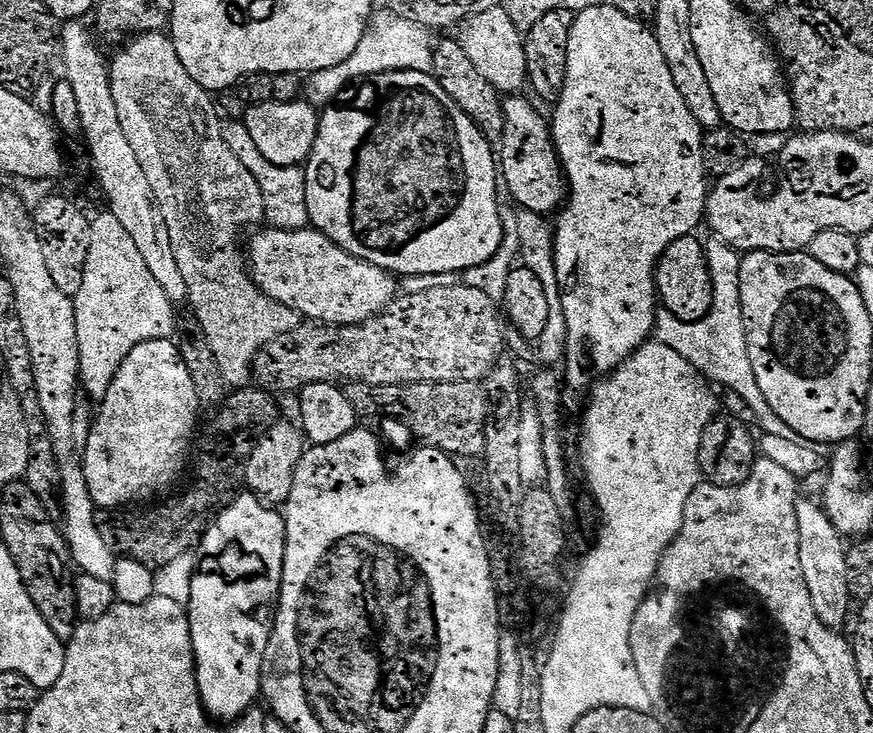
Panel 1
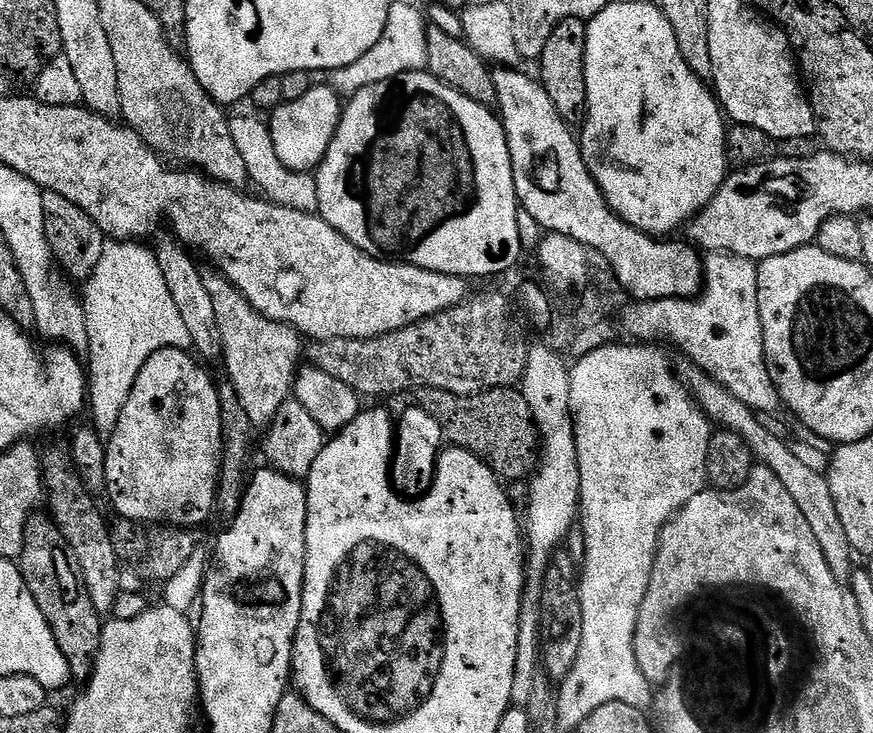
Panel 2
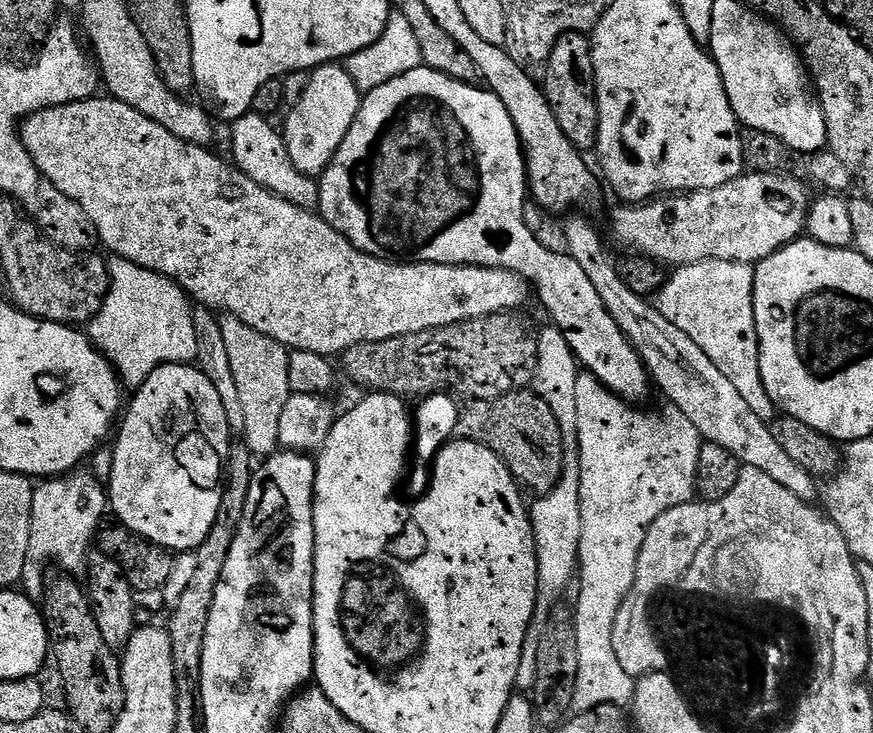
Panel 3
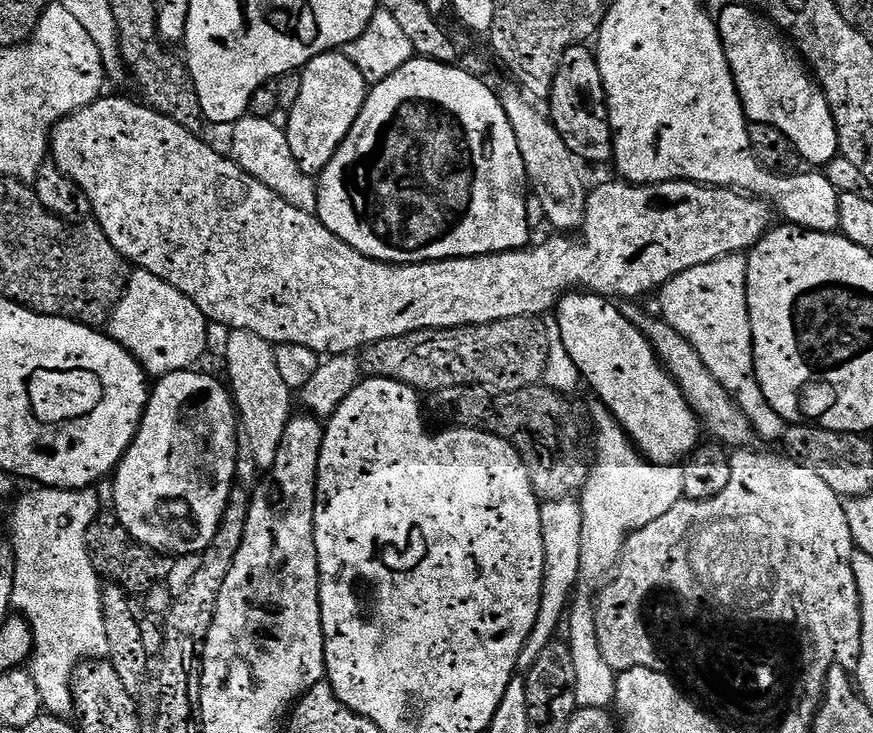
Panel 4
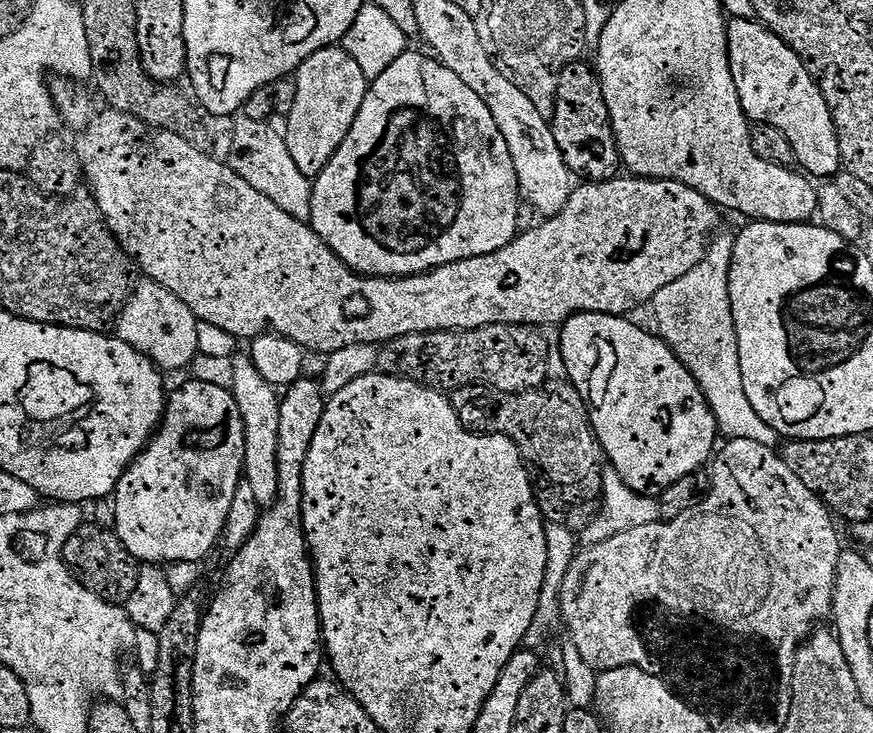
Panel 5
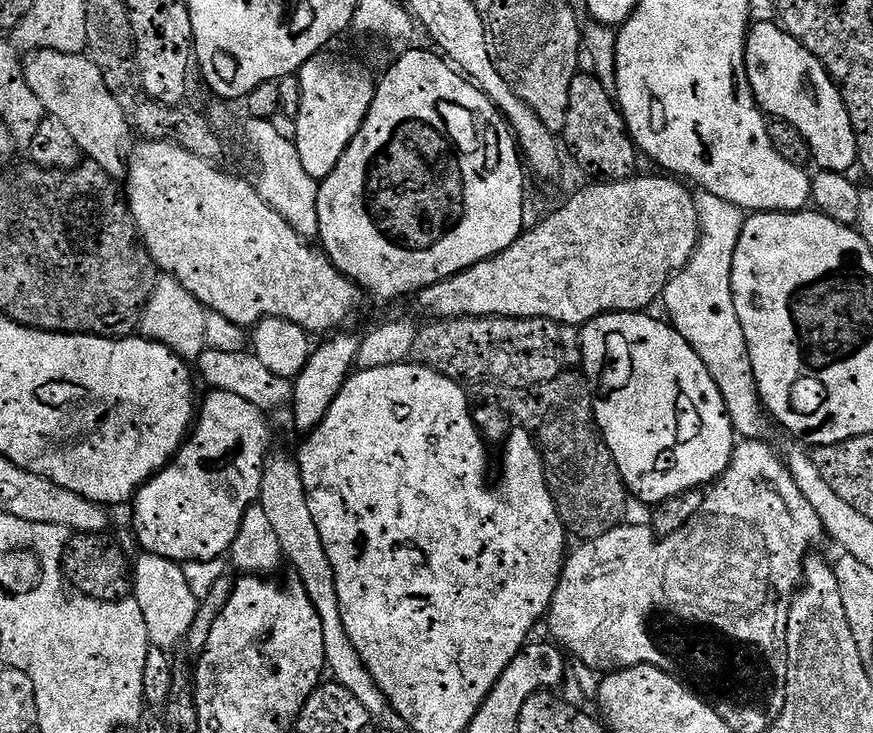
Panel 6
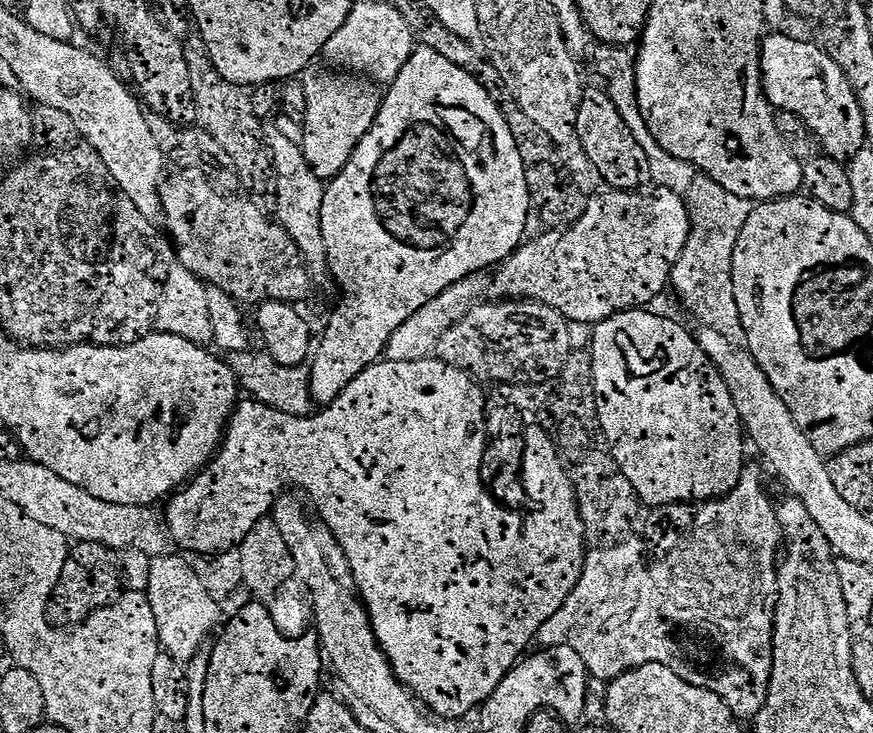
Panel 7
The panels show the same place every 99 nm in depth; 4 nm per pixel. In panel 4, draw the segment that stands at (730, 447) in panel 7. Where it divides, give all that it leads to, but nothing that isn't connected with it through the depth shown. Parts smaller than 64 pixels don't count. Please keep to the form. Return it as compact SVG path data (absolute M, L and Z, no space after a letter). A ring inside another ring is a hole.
M573 290L556 305L554 327L562 334L562 346L578 366L583 383L596 391L595 399L620 423L637 452L649 464L679 465L701 443L702 425L644 333L612 304L605 297Z

